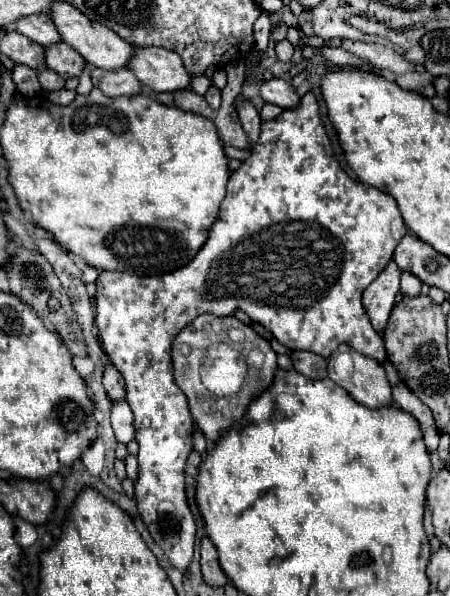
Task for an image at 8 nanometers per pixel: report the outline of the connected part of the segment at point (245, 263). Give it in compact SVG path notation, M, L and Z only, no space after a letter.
M307 92L299 104L299 108L295 110L283 110L277 118L273 120L261 120L261 134L259 134L259 140L257 144L251 148L251 156L241 164L239 170L235 170L231 174L231 180L227 184L227 196L225 200L221 202L221 216L217 218L217 224L211 228L209 232L209 240L205 242L205 248L201 248L201 252L183 268L175 270L175 272L167 272L163 276L135 276L135 274L129 274L129 272L119 272L119 270L105 270L99 274L97 278L97 294L95 294L95 306L97 306L97 330L103 338L103 348L105 348L105 354L109 356L111 364L123 374L125 382L127 382L127 402L133 410L133 416L135 416L135 428L137 428L137 434L135 434L135 440L139 442L139 454L137 454L137 460L139 460L139 480L135 482L135 502L139 506L139 514L151 534L151 538L163 548L167 560L171 566L175 566L177 570L185 570L193 558L193 548L195 548L195 520L193 520L193 514L189 510L189 504L187 504L187 492L185 492L185 462L193 450L193 430L197 428L195 426L195 420L189 412L189 402L185 398L185 394L179 390L179 386L175 384L175 378L173 378L173 360L171 360L171 346L173 346L173 340L177 336L177 332L181 332L187 324L191 324L199 314L213 314L213 316L231 316L235 310L243 310L253 322L265 326L281 344L289 346L291 350L307 350L307 352L315 352L323 358L329 358L341 344L347 344L351 346L353 350L369 356L369 358L375 358L377 362L385 362L387 354L385 354L385 348L383 348L383 340L381 336L373 330L371 322L369 322L369 316L365 314L363 310L363 304L361 304L361 294L363 290L379 276L379 272L391 262L393 258L393 252L395 252L395 246L401 242L401 238L407 234L407 226L399 214L399 208L395 204L395 200L373 188L373 186L365 186L363 182L355 182L353 178L349 178L349 174L341 168L337 156L335 156L335 150L333 150L333 144L325 132L325 126L321 122L321 114L319 114L319 104L317 104L317 98L313 92Z

